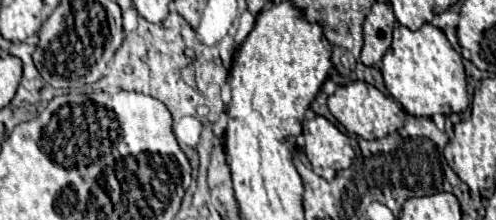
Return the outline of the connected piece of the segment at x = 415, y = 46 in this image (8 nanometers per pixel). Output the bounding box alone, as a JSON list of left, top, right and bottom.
[381,23,469,117]

